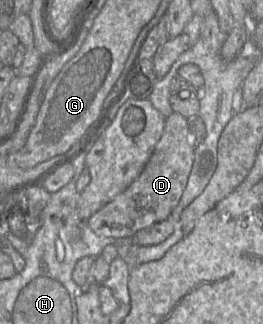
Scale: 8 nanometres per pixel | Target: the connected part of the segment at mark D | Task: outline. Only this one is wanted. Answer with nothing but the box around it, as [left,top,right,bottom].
[87,112,194,238]

